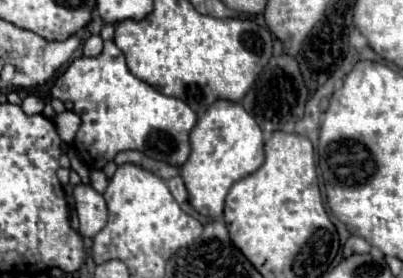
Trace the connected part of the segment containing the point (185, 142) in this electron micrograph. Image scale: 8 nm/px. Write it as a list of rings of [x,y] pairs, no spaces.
[[[105,41],[101,55],[79,57],[53,83],[51,95],[73,103],[73,113],[81,117],[73,149],[89,169],[103,169],[119,151],[135,149],[151,159],[181,167],[189,157],[189,133],[197,121],[195,111],[177,97],[167,97],[145,81],[137,79],[125,63],[121,49]]]

